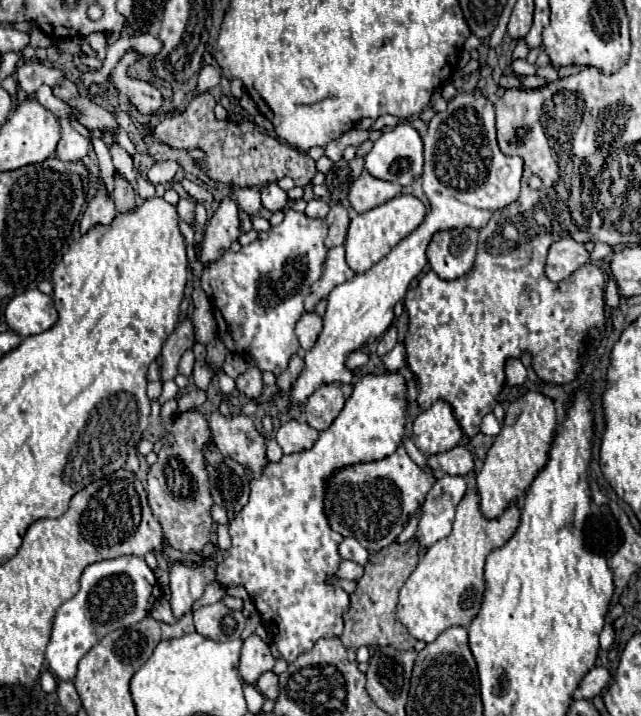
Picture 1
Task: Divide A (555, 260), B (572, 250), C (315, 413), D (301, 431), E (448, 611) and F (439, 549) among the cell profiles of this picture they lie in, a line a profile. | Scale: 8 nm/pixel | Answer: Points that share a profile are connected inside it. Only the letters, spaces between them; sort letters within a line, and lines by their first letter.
A B
C
D
E F

